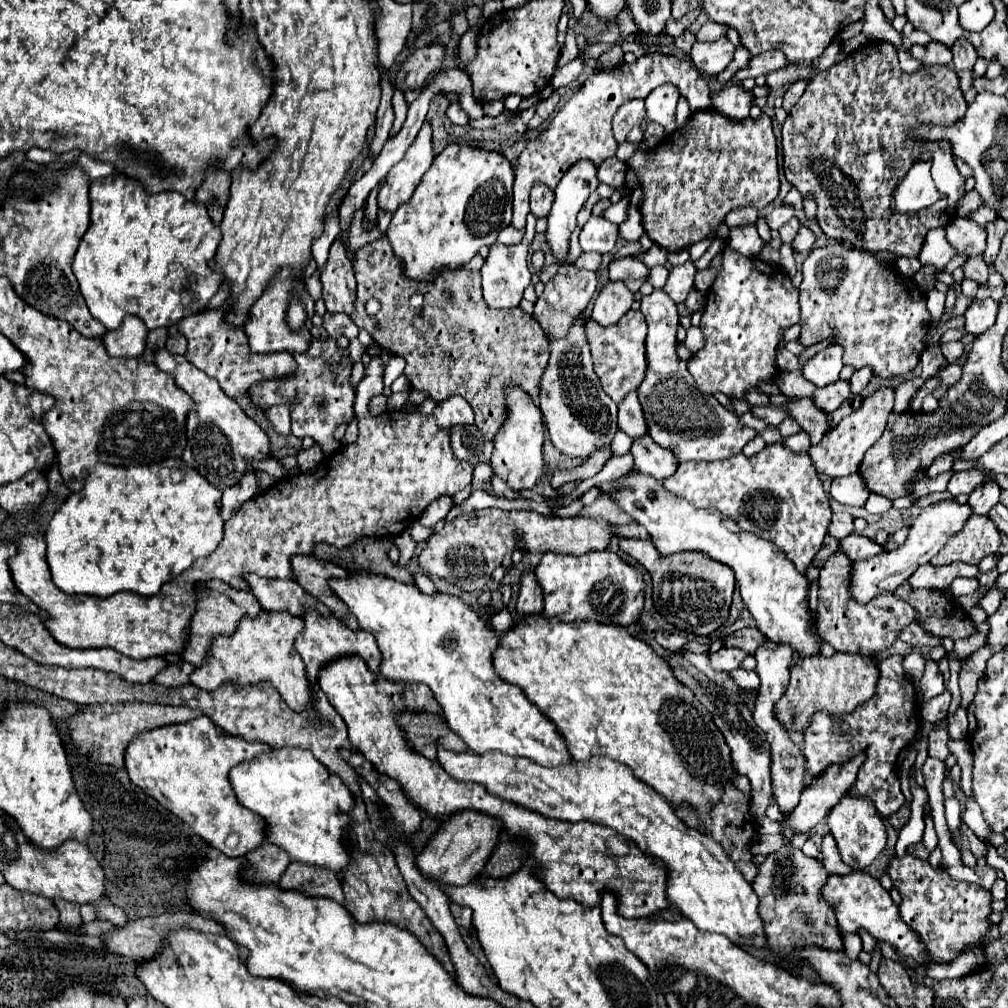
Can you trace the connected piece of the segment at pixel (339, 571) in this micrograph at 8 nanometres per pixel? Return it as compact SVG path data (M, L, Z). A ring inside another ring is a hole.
M297 555L291 559L291 565L297 575L295 581L299 581L299 585L303 585L303 589L307 589L313 597L323 601L335 617L341 617L345 621L349 611L345 603L331 591L329 581L347 577L347 571L333 563L319 561L315 555Z

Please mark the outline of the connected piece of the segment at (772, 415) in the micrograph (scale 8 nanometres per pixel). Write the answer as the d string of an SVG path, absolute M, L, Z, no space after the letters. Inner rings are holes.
M769 405L769 407L753 407L751 413L757 415L759 419L763 419L767 425L773 425L773 427L777 427L779 423L783 423L785 419L791 417L785 407L775 407L775 405Z

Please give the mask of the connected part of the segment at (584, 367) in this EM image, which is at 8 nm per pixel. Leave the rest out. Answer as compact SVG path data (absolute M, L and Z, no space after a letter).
M575 321L565 339L551 341L551 361L547 377L543 377L543 395L539 407L543 411L553 445L569 457L587 459L599 449L607 449L617 431L617 405L603 391L593 371L593 361L583 329L583 321Z

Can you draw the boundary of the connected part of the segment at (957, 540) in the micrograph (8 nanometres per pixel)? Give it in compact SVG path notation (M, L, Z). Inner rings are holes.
M971 515L971 521L933 557L933 565L949 565L953 561L977 565L985 555L997 553L999 543L1001 537L993 521L983 515Z

